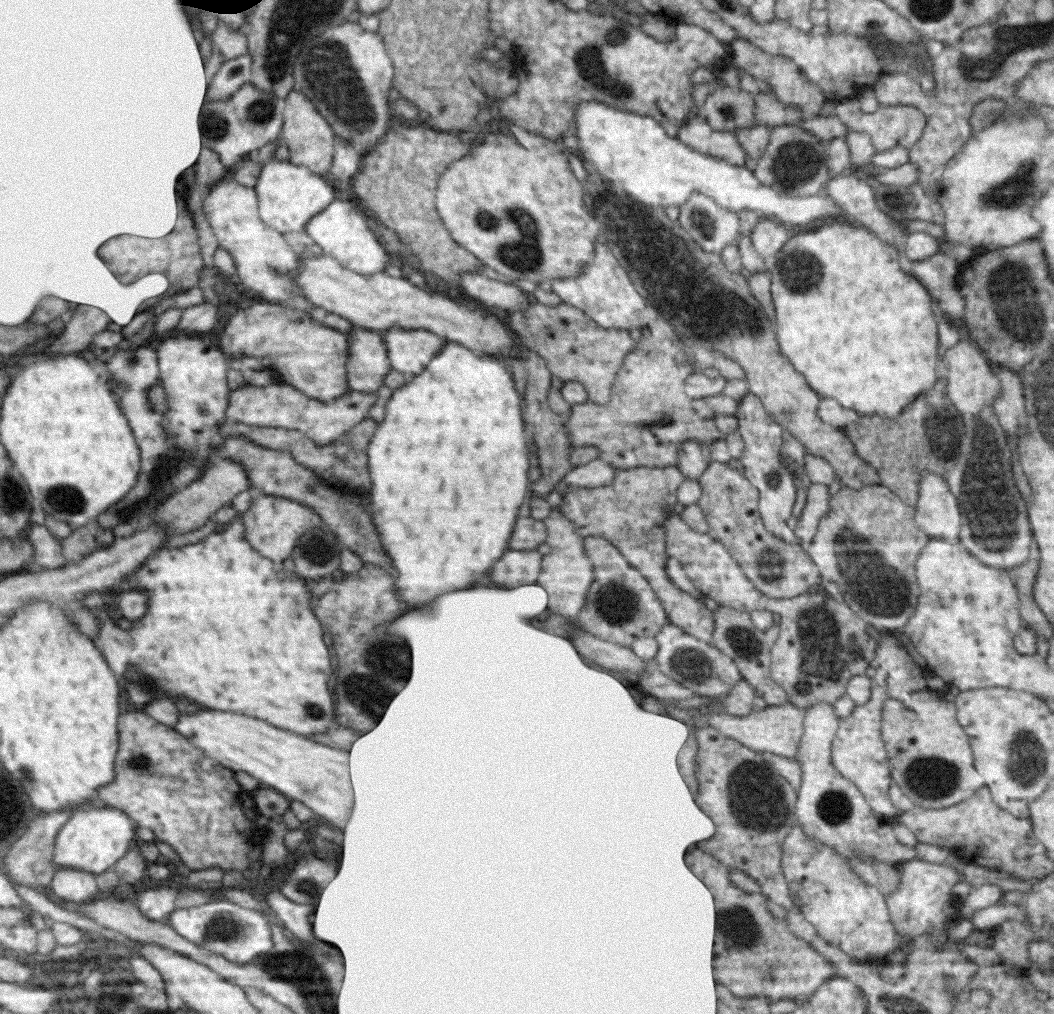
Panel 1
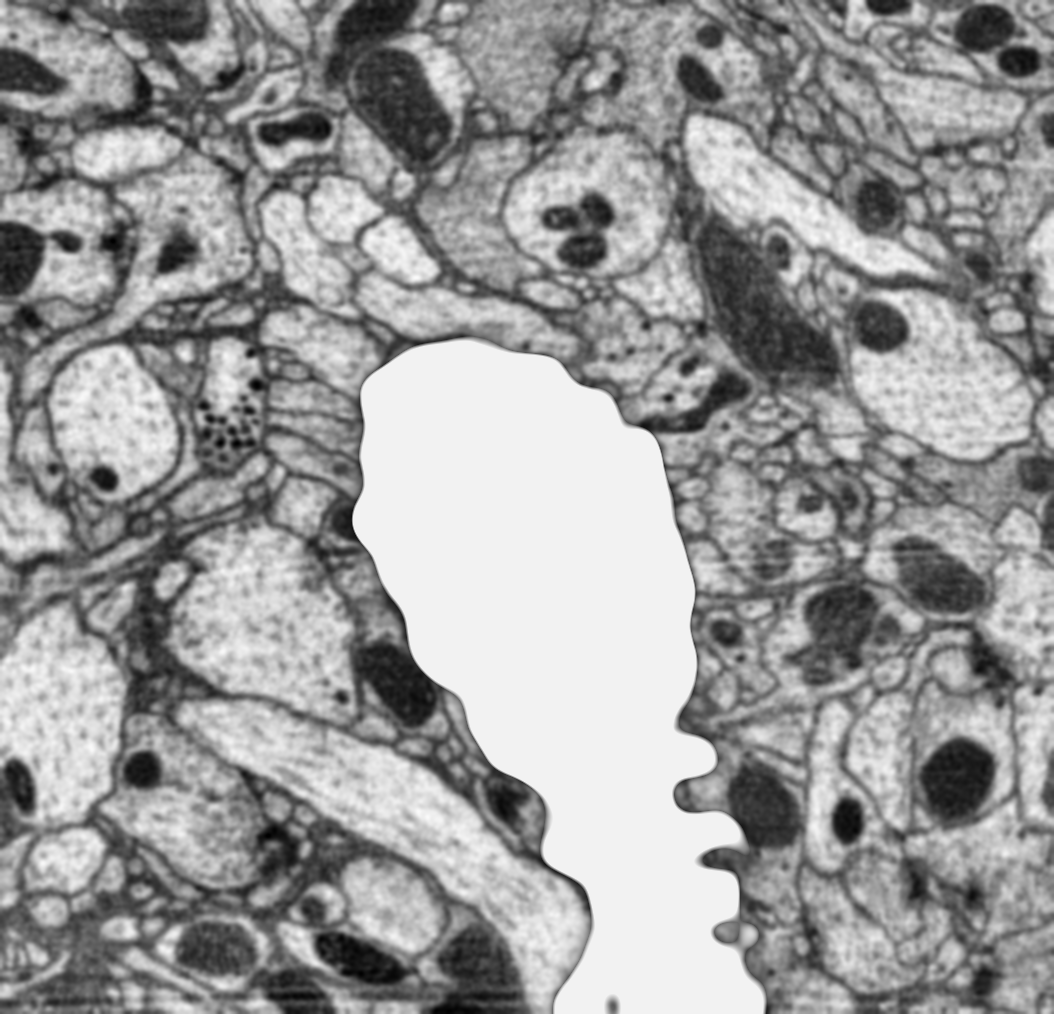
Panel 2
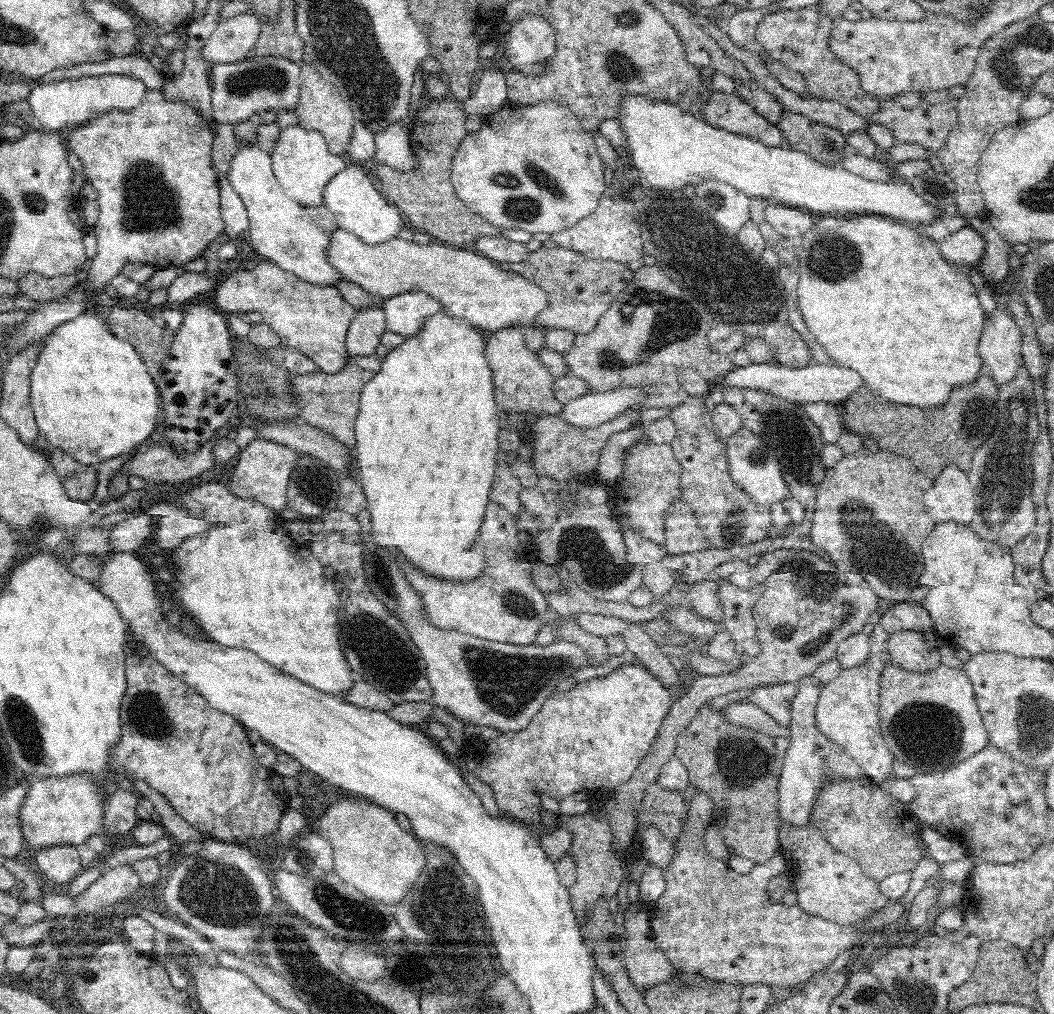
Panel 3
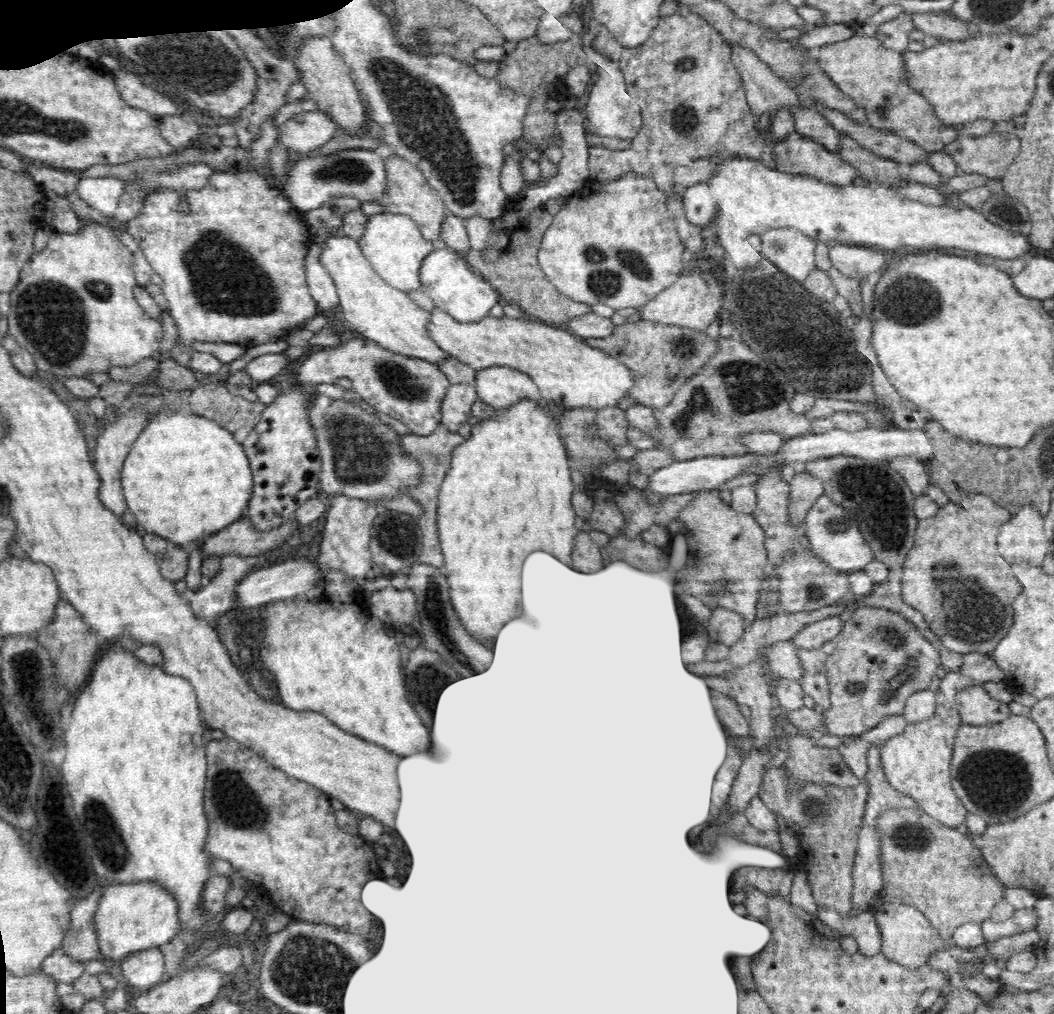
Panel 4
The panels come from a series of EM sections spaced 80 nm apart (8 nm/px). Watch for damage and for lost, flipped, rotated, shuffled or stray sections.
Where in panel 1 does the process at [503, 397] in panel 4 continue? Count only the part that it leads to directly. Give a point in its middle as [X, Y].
[409, 350]

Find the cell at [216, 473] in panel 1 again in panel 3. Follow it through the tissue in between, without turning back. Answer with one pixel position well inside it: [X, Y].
[160, 464]

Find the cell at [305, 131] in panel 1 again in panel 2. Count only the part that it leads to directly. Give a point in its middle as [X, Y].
[363, 156]

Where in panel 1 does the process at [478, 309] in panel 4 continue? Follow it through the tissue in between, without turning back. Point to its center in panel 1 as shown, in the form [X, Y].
[343, 232]

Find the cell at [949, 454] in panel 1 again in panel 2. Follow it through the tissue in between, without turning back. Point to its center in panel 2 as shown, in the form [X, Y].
[989, 489]

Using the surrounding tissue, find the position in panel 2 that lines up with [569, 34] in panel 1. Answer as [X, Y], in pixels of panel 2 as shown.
[674, 33]

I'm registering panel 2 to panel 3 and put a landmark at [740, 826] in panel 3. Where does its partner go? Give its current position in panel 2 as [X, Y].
[767, 884]

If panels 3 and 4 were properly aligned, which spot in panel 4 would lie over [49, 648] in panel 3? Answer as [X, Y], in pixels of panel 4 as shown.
[128, 736]

